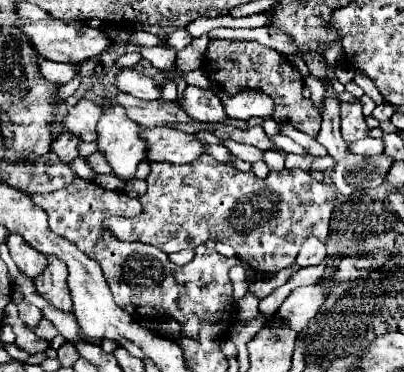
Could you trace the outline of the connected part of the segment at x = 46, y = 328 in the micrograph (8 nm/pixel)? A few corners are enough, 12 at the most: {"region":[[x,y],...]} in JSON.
{"region":[[42,318],[34,329],[42,340],[50,342],[58,331],[52,322]]}

